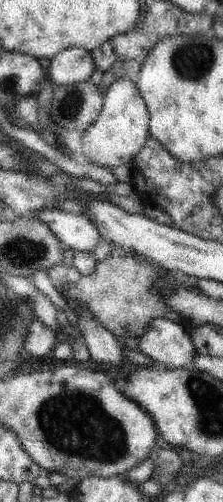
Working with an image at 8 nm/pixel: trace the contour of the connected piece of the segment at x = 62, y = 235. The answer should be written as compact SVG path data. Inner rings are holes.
M42 209L40 213L35 213L38 215L38 219L42 221L42 223L46 223L52 229L52 233L60 239L60 244L63 247L70 247L70 249L76 252L94 252L99 242L102 241L102 237L100 237L100 233L98 233L98 229L94 227L94 223L88 219L88 215L76 215L76 213L66 213L65 211L48 209Z

